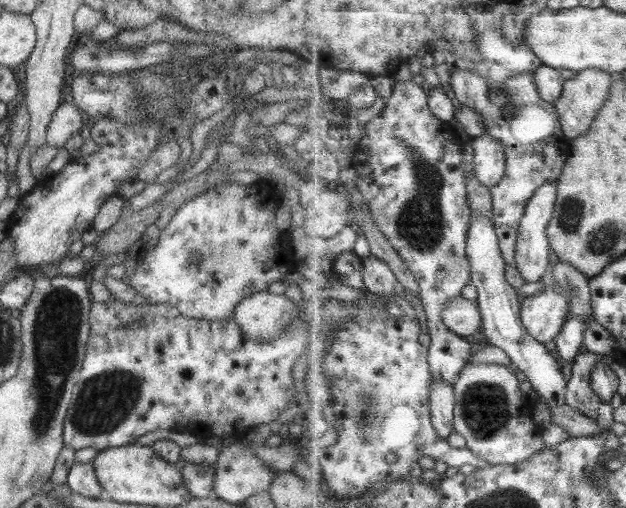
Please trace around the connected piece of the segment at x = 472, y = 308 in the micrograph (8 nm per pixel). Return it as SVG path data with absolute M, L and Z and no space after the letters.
M464 297L452 298L446 304L442 320L459 336L473 339L481 336L483 317L477 301L468 301Z

